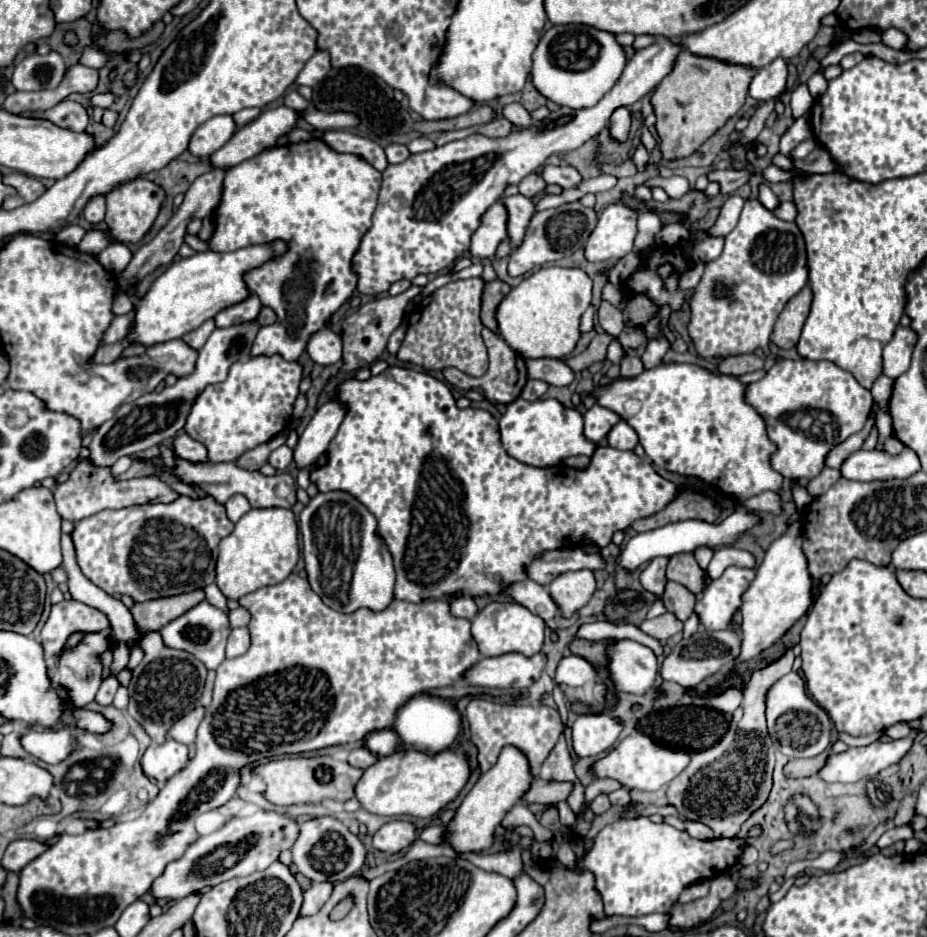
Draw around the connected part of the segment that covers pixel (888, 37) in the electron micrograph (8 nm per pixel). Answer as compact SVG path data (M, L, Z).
M888 28L886 32L882 32L882 42L890 48L896 48L896 50L902 50L906 46L906 36L896 30L896 28Z

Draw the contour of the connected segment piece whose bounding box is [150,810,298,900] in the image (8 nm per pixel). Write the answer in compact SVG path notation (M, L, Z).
M258 810L244 818L232 818L224 828L216 830L210 836L198 838L182 858L170 862L164 868L164 874L156 878L150 886L154 898L184 898L190 892L204 890L206 886L216 886L224 880L236 876L248 876L256 870L266 870L272 862L278 860L278 854L294 844L298 836L298 824L282 814Z

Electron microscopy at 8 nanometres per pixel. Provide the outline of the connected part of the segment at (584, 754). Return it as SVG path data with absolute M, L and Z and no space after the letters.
M602 712L602 714L578 714L572 724L574 750L580 758L594 758L614 746L624 724Z

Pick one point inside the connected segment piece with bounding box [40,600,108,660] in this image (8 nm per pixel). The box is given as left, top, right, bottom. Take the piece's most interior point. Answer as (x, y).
(68, 616)

